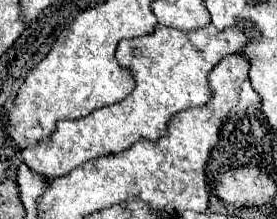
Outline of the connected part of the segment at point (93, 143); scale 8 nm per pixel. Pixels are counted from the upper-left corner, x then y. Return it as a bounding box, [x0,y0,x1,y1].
[21,24,247,178]

